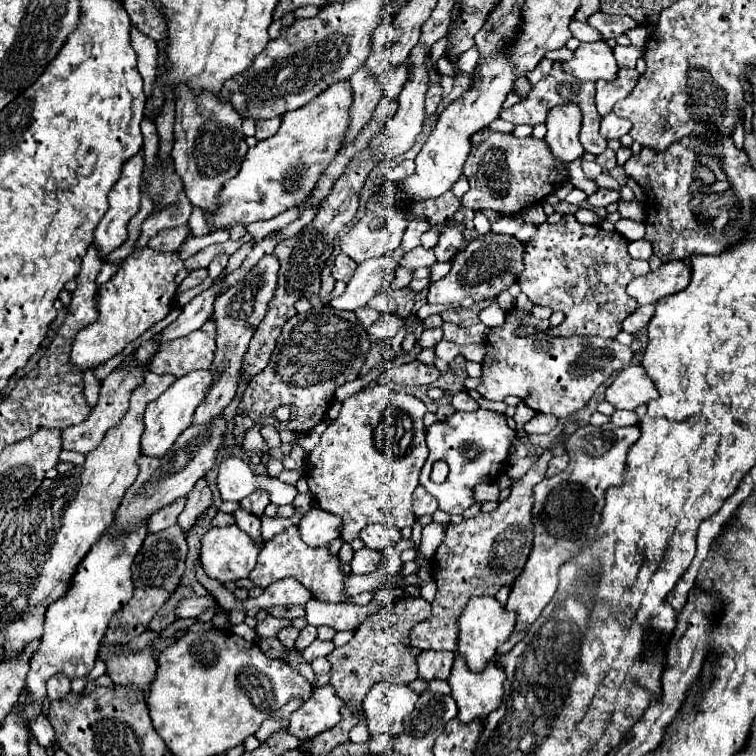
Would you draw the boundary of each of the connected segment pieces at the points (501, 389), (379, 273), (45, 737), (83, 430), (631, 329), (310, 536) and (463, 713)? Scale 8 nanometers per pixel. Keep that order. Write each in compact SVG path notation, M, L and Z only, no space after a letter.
M509 310L505 312L505 326L495 326L489 330L485 340L487 352L481 362L481 382L477 386L483 398L503 400L505 396L517 396L535 412L541 410L543 414L567 418L583 408L595 388L605 384L613 372L619 372L631 364L633 350L621 346L617 340L583 336L553 338L543 332L525 338L515 336L517 326L529 322L529 318L533 316L529 314L525 318L519 310Z
M391 256L371 258L371 268L357 268L353 278L349 280L345 292L333 298L329 304L337 310L357 310L365 306L373 296L377 296L393 278L397 270L397 262Z
M41 714L41 716L35 718L35 720L31 720L31 732L35 734L37 742L39 742L43 748L53 746L53 742L55 742L55 732L53 732L53 728L51 728L51 724L49 724L49 720L47 720L45 714Z
M151 340L143 342L141 348L133 354L133 368L131 370L113 370L103 382L101 382L101 392L99 392L99 402L93 408L91 416L87 422L79 424L79 426L71 426L67 430L63 430L61 434L61 448L63 450L73 450L79 454L89 454L91 450L95 450L99 446L99 442L103 442L103 436L107 434L107 430L119 426L119 422L123 420L123 414L127 414L127 406L129 406L129 398L131 398L131 390L135 390L141 382L143 382L143 372L137 368L137 362L147 364L147 360L151 360L151 356L155 354L155 350L159 348L159 344Z
M653 304L651 306L639 306L633 314L629 314L623 320L623 330L629 332L629 334L635 334L637 330L641 330L641 328L645 328L649 324L653 312L655 312L655 306Z
M313 506L299 522L299 530L303 542L317 548L317 546L327 546L331 540L335 540L341 534L341 524L343 522L337 514Z
M495 656L487 670L475 674L455 658L447 682L451 686L451 698L457 702L457 718L461 722L483 720L499 708L505 682L505 670L501 666L499 656Z

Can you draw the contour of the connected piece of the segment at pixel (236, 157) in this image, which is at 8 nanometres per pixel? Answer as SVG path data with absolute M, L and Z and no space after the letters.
M179 86L175 110L175 146L171 156L175 162L175 172L183 180L187 198L193 206L203 210L207 222L211 222L215 210L219 210L219 190L239 172L245 154L247 144L241 130L241 116L235 112L235 108L211 98L211 94L191 94L187 86Z

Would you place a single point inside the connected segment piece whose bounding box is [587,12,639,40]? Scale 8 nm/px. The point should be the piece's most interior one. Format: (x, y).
(610, 26)

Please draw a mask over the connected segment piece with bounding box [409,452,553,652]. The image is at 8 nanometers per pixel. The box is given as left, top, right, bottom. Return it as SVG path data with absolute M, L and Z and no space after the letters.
M543 452L541 458L527 470L527 474L511 484L511 494L503 500L497 510L491 514L479 512L471 520L463 520L461 524L449 524L445 532L445 540L431 558L429 572L437 582L437 596L433 600L431 616L417 624L409 634L409 644L421 650L455 650L457 632L459 632L459 614L463 612L465 604L471 596L489 594L495 596L501 588L499 574L509 572L509 584L521 574L531 546L533 546L533 524L531 524L531 510L533 510L533 488L537 482L545 478L545 470L549 460L553 458L551 452Z

